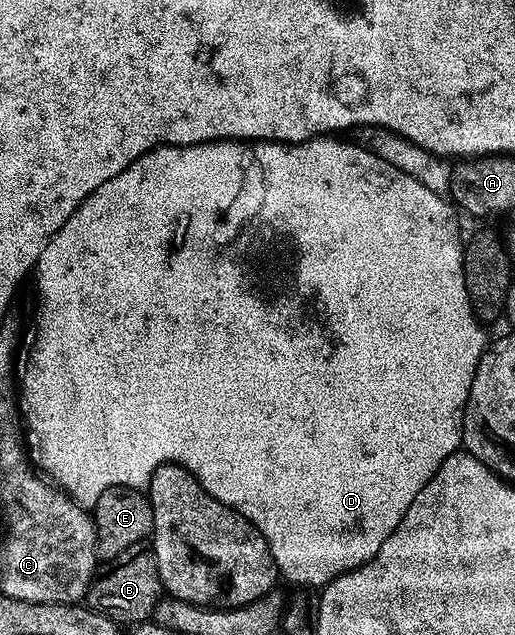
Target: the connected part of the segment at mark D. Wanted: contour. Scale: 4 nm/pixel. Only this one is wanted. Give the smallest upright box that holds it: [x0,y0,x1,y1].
[21,137,489,589]

